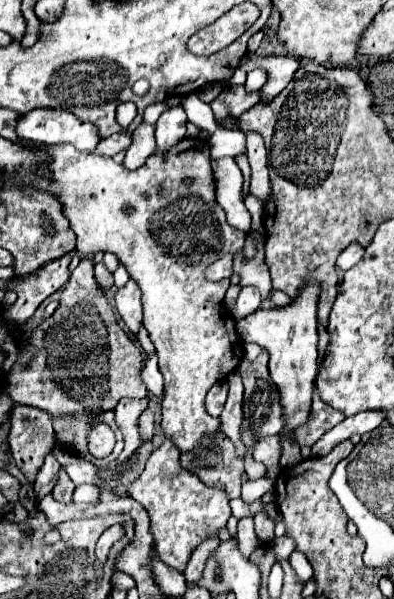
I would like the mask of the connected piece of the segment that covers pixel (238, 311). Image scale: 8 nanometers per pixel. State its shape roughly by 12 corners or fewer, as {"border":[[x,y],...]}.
{"border":[[241,287],[231,315],[235,321],[261,305],[255,287]]}

